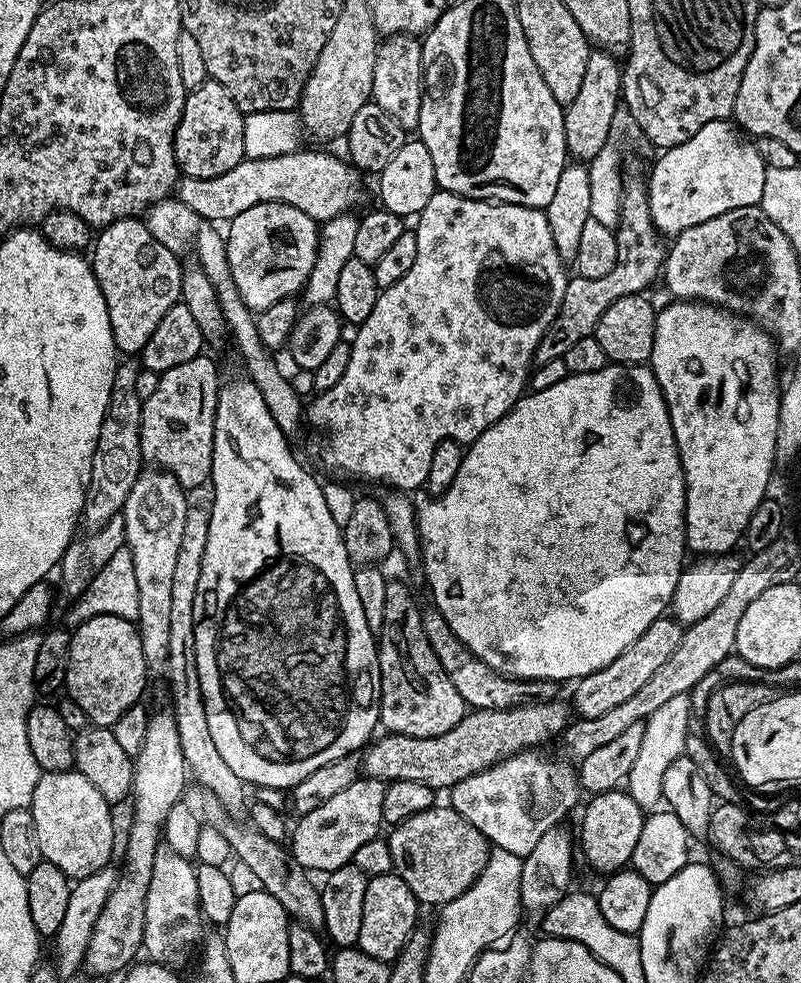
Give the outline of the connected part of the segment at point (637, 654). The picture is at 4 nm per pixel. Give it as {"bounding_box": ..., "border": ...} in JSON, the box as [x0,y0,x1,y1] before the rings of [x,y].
{"bounding_box":[570,618,684,720],"border":[[[671,618],[654,621],[626,651],[618,654],[614,662],[610,662],[610,666],[575,681],[576,693],[570,699],[575,715],[582,720],[602,718],[602,714],[614,710],[614,706],[634,698],[634,694],[638,694],[638,690],[646,686],[646,681],[666,663],[666,658],[670,658],[670,654],[678,650],[678,642],[682,642],[683,637],[684,628],[678,621]]]}

